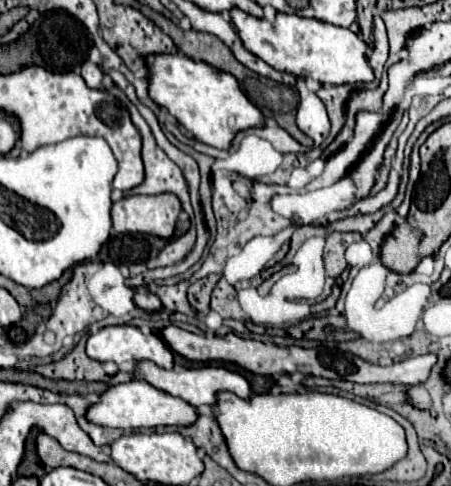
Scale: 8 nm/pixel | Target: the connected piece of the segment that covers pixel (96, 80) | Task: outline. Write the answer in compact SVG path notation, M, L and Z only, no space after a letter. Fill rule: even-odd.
M85 60L85 62L81 64L81 76L83 76L83 80L85 80L85 84L87 84L89 88L101 88L103 70L101 70L97 64L93 64L91 60Z

